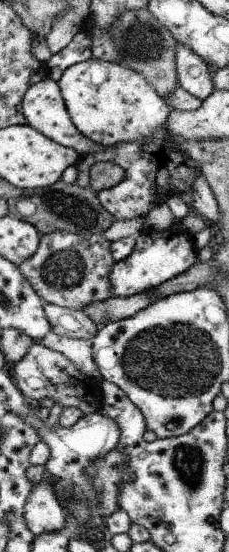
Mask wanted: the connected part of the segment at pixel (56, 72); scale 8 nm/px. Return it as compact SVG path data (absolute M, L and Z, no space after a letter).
M78 32L74 39L62 51L54 54L45 65L47 77L58 82L68 67L91 59L93 57L91 46L90 37L86 33Z

